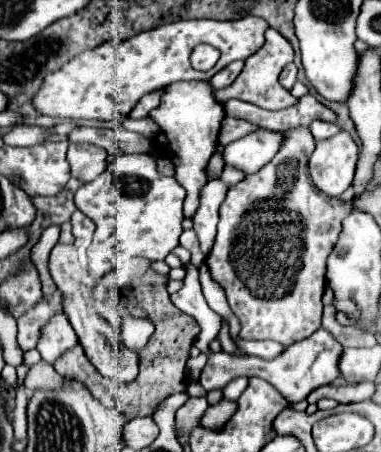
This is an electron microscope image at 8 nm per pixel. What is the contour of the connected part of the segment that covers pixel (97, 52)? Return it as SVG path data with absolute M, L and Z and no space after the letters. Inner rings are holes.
M257 16L225 22L212 19L179 20L139 32L123 42L103 42L65 62L57 72L47 74L31 102L39 114L53 118L109 122L113 117L112 104L121 116L129 116L139 98L153 90L165 88L179 80L209 80L229 62L247 60L263 46L263 34L267 28L269 24ZM201 42L213 44L221 52L219 62L207 72L199 72L189 66L189 46L197 46Z

